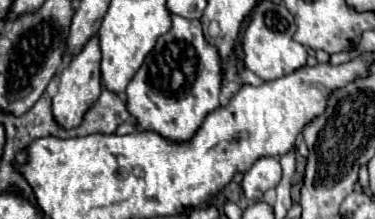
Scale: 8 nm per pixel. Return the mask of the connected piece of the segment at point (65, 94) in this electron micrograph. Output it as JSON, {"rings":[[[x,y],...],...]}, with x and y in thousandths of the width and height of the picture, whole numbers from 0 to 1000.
{"rings":[[[251,164],[229,210],[224,228],[197,256],[187,274],[187,292],[171,311],[165,329],[165,356],[160,356],[160,402],[155,402],[155,429],[139,447],[139,521],[144,521],[144,548],[155,557],[155,575],[187,594],[187,584],[203,584],[229,511],[251,484],[251,466],[261,457],[267,420],[272,420],[272,374],[267,374],[267,219],[261,219],[261,164]]]}

